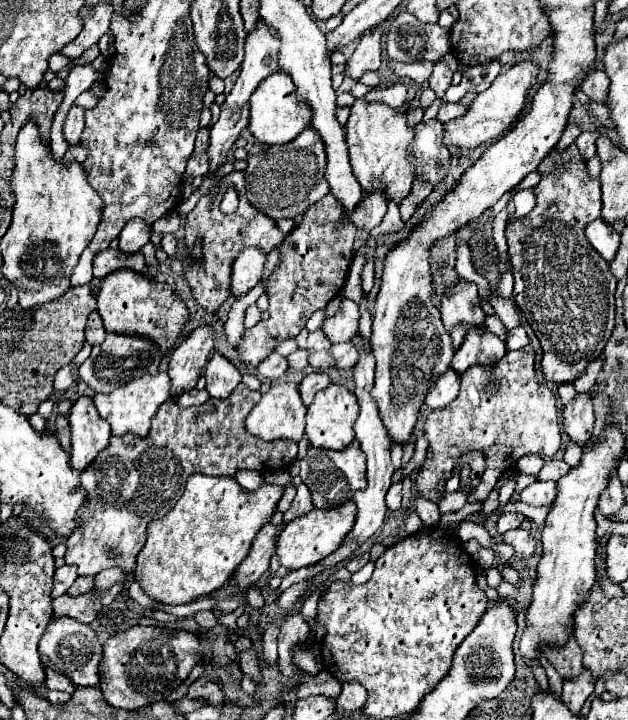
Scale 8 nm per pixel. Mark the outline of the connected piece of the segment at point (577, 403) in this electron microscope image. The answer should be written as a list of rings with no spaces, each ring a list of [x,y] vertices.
[[[591,393],[575,395],[575,399],[563,409],[563,431],[565,435],[577,443],[585,445],[591,439],[593,433],[593,403],[591,403]]]

